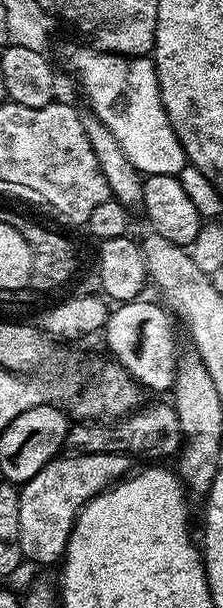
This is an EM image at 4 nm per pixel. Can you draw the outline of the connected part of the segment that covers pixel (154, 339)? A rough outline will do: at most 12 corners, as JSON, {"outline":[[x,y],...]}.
{"outline":[[161,302],[109,312],[106,347],[147,392],[169,392],[180,346]]}

